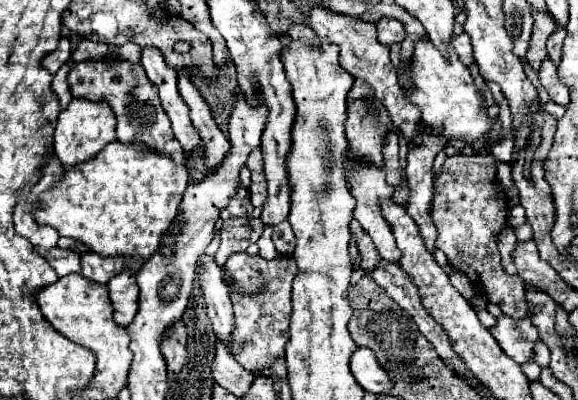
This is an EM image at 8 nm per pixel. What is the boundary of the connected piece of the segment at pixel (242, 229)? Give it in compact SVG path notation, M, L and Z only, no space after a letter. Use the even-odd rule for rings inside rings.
M239 184L235 196L231 196L229 204L225 208L221 208L221 212L219 212L219 218L221 218L221 234L219 234L221 246L219 246L219 252L215 254L215 262L223 268L227 286L233 284L233 276L225 268L227 258L235 252L247 250L247 246L257 242L261 232L263 232L261 220L259 218L253 220L251 212L253 212L253 206L251 206L251 200L249 200L249 190Z

